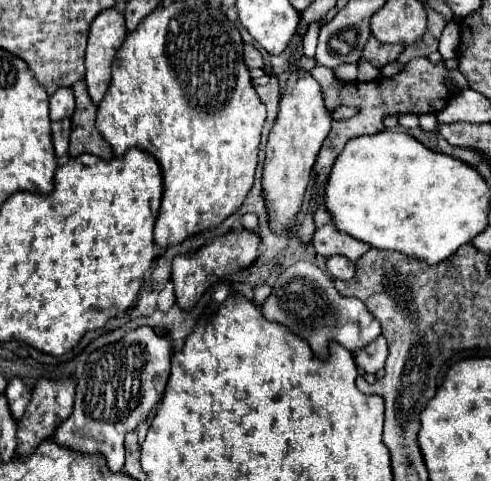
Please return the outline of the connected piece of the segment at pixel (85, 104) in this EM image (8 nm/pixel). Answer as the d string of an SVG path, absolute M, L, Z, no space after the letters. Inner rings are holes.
M77 82L73 86L77 108L73 114L73 130L71 130L71 142L69 142L69 156L77 158L79 154L93 154L101 160L111 160L113 152L111 146L103 140L103 136L95 128L95 116L97 106L91 102L87 94L85 82Z

